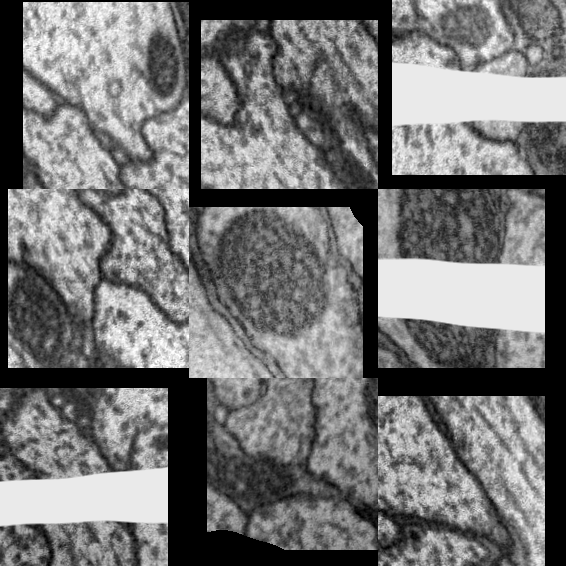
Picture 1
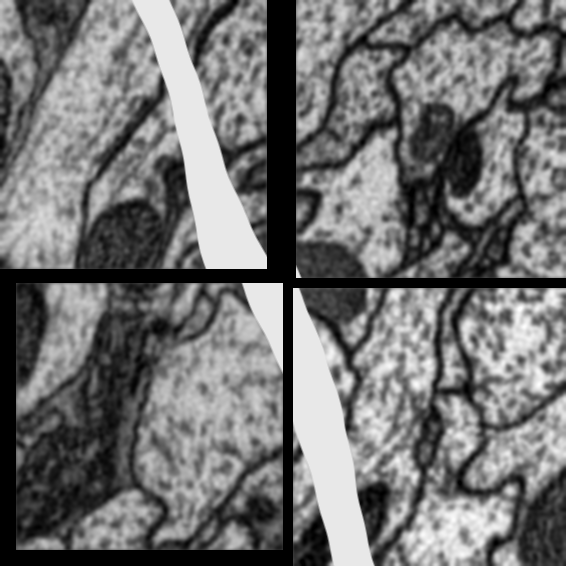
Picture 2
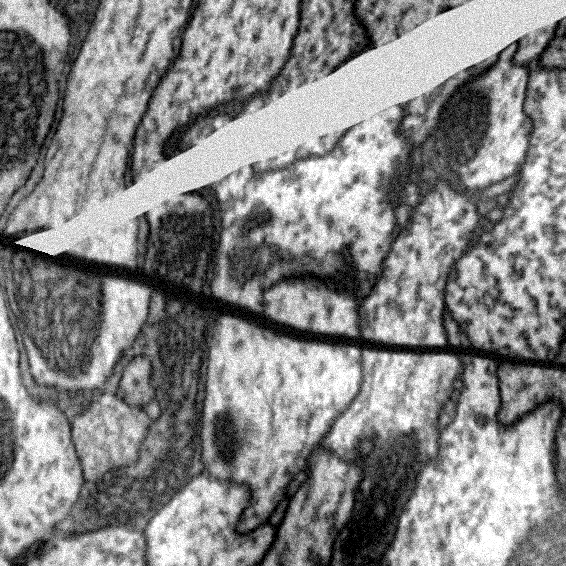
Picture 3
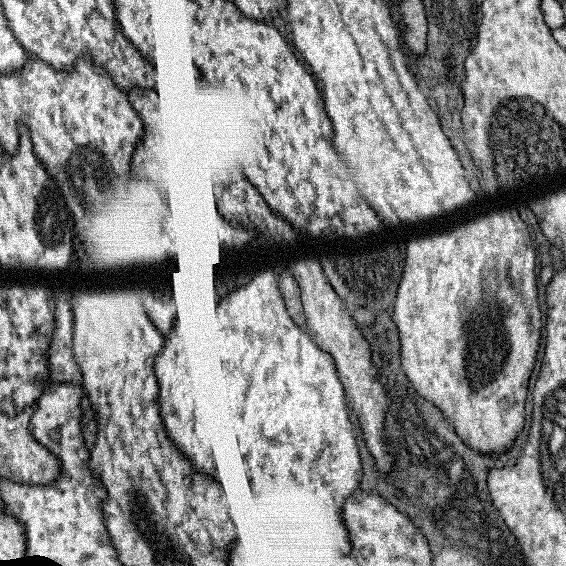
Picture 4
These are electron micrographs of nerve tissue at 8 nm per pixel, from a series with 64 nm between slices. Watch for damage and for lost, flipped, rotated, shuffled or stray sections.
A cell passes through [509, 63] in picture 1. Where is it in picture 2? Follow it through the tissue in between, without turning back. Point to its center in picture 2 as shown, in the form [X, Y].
[203, 311]

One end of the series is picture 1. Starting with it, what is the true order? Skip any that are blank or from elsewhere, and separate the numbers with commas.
1, 3, 2, 4

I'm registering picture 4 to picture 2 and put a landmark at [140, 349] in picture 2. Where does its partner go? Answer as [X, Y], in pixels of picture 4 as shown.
[357, 356]

